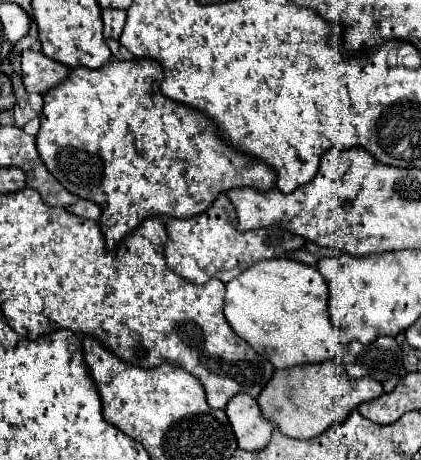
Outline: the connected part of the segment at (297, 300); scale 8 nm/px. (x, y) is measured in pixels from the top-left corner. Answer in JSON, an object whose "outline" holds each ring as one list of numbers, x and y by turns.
{"outline":[[292,259,252,265,226,285,224,315,234,333,276,369,322,363,342,353,338,331,328,315,328,285,312,265]]}

